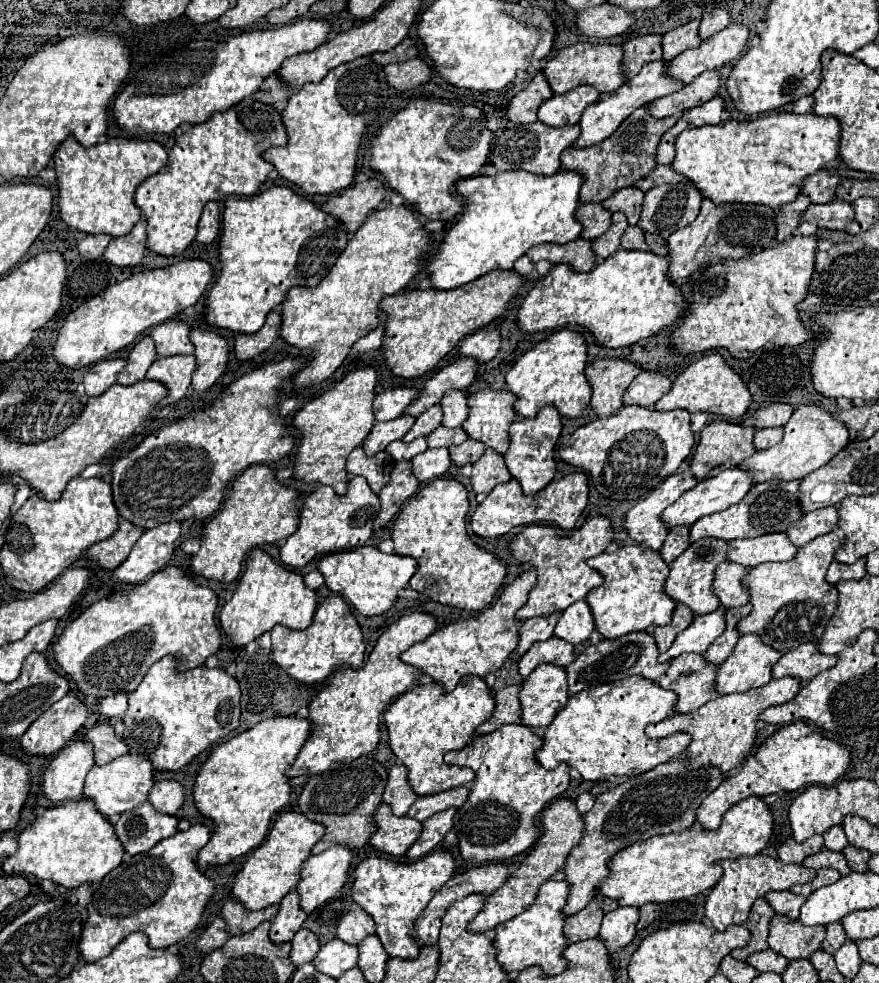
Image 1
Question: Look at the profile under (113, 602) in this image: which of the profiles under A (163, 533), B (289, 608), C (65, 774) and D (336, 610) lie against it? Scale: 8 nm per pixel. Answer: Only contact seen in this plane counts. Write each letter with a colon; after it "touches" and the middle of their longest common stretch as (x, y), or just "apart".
A: touches (151, 574)
B: touches (219, 626)
C: apart
D: apart

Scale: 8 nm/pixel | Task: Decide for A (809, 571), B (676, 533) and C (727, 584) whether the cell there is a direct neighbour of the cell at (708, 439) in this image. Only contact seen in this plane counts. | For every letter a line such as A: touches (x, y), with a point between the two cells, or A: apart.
A: apart
B: apart
C: apart

